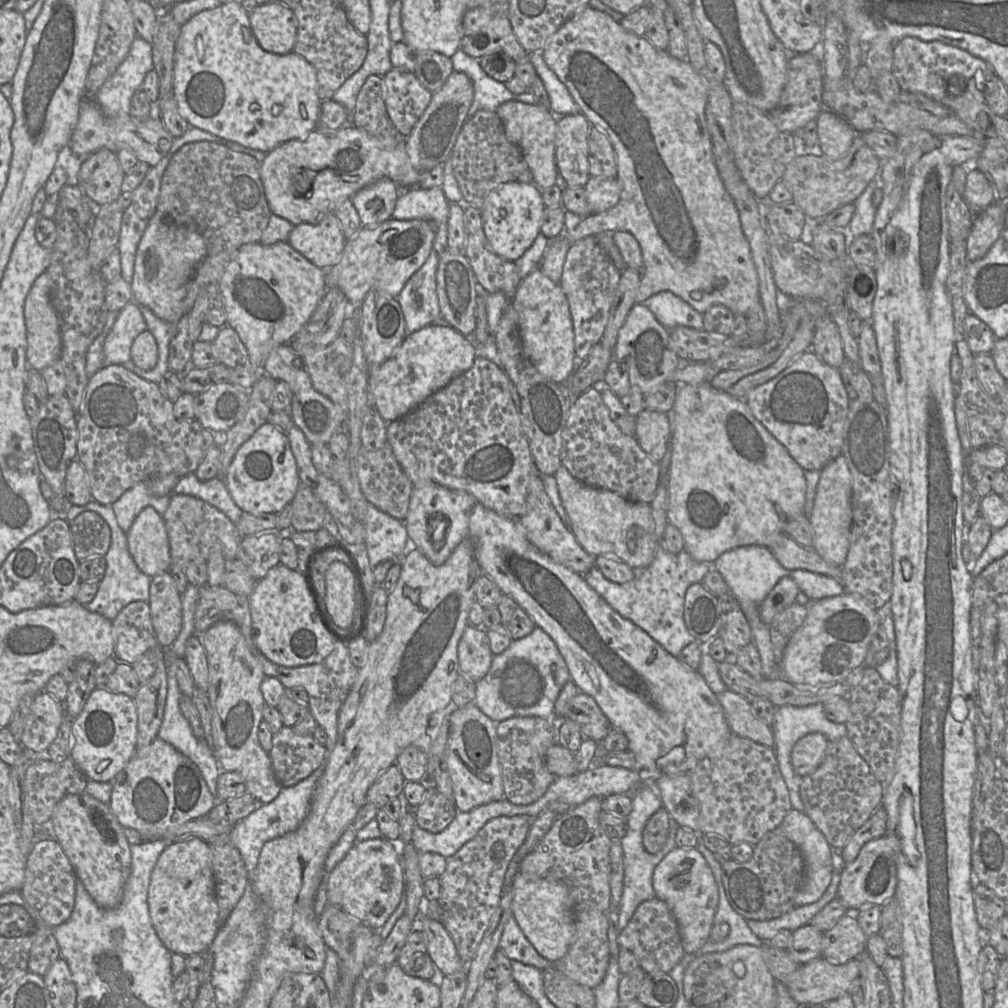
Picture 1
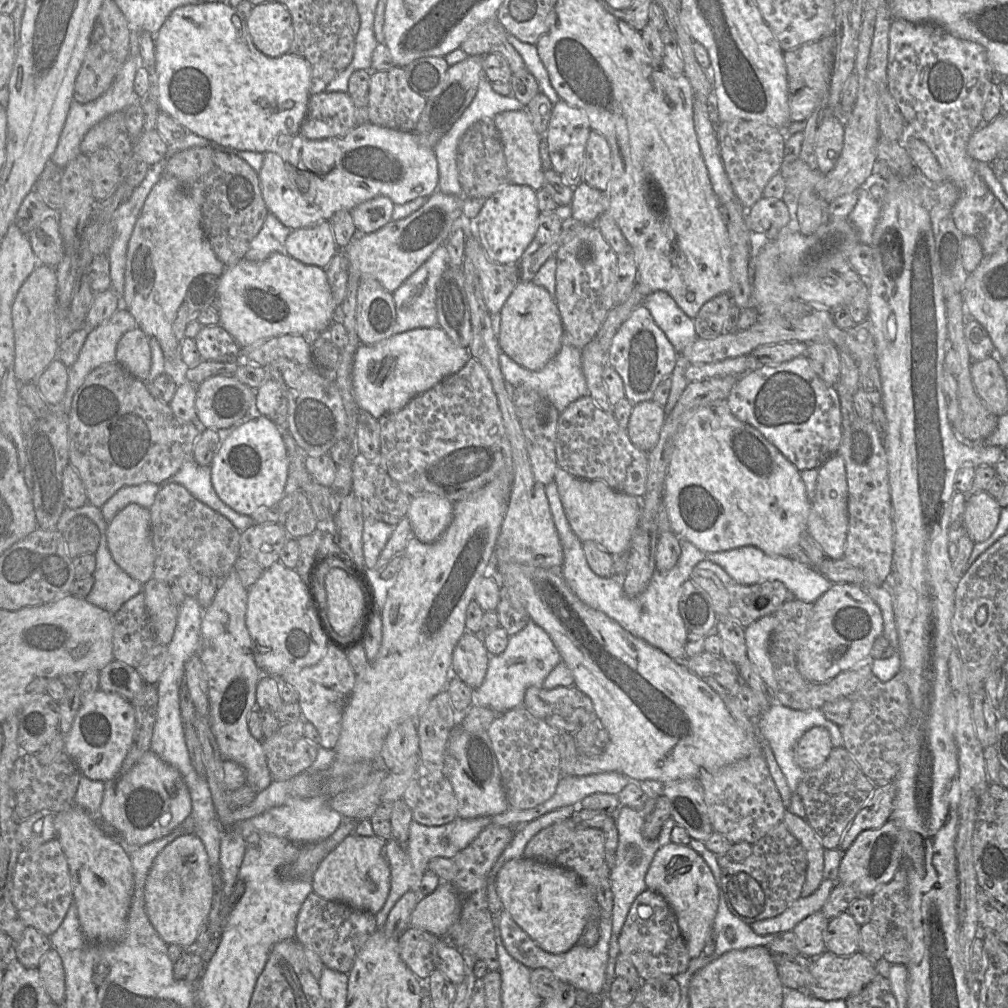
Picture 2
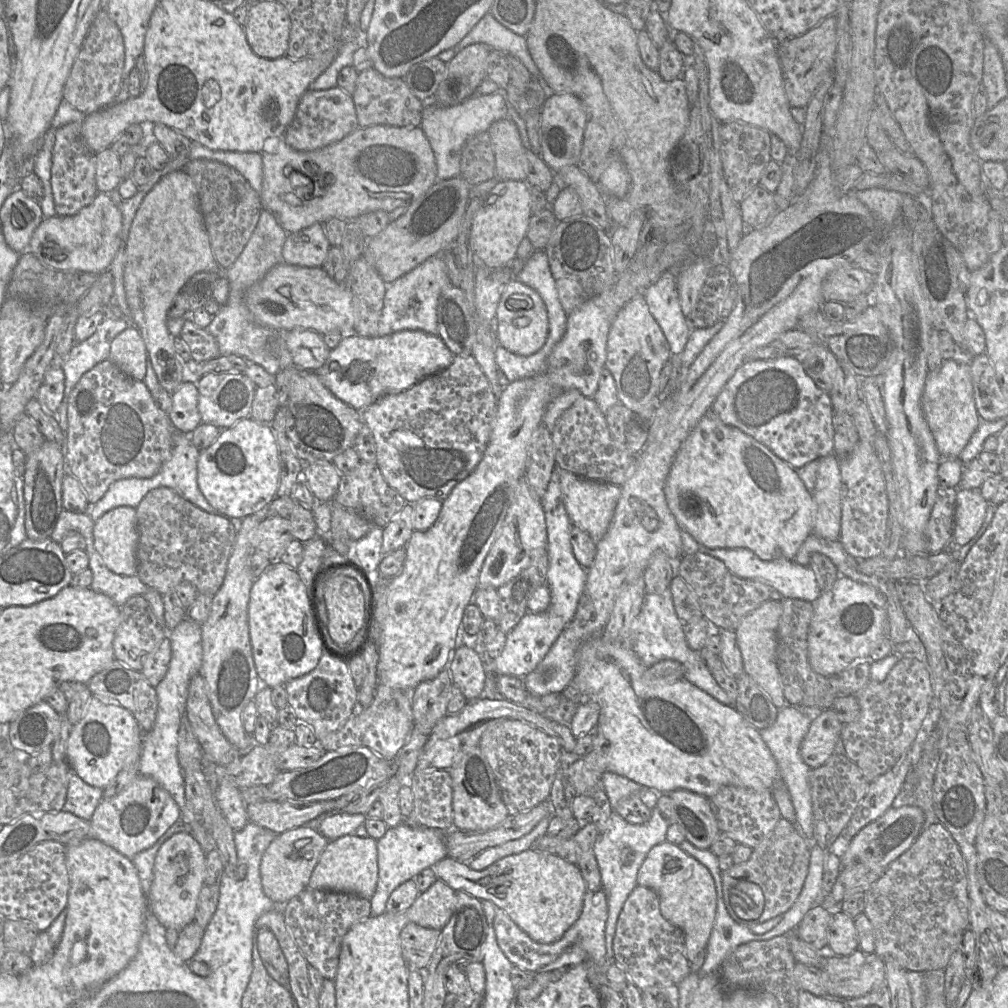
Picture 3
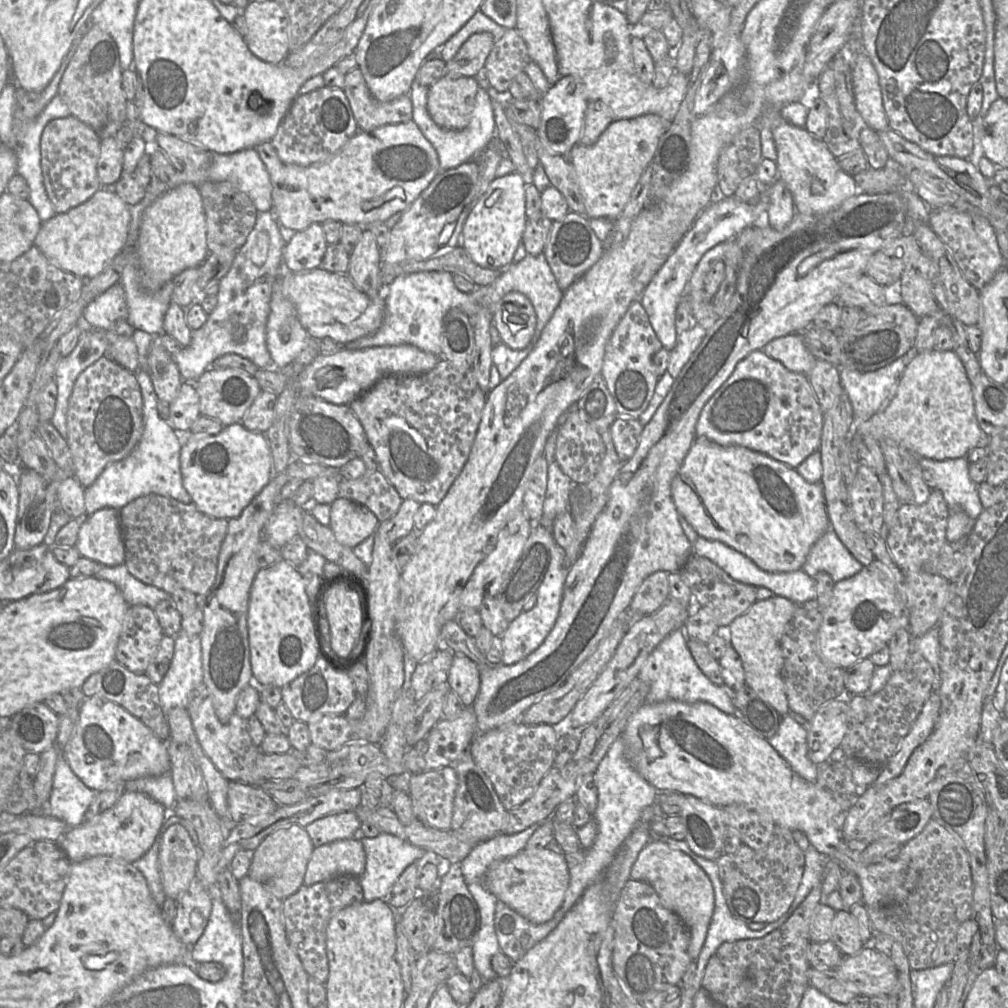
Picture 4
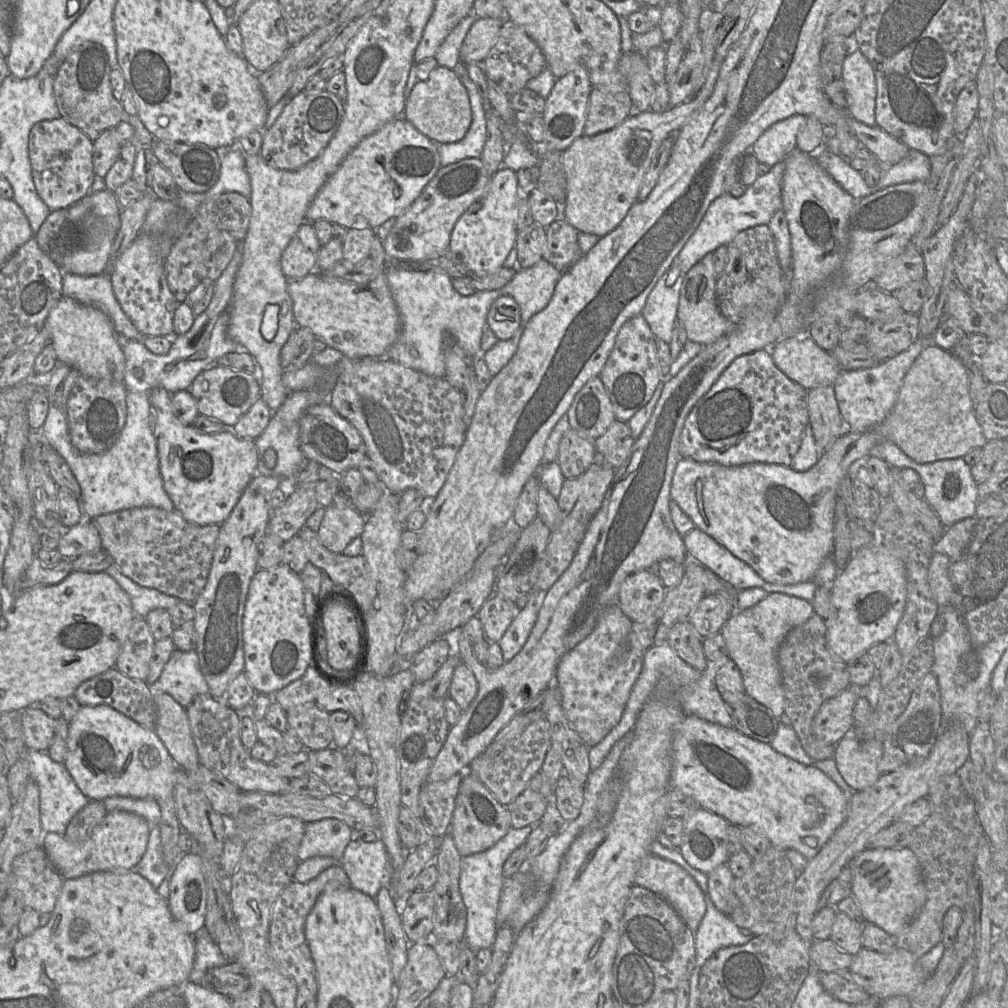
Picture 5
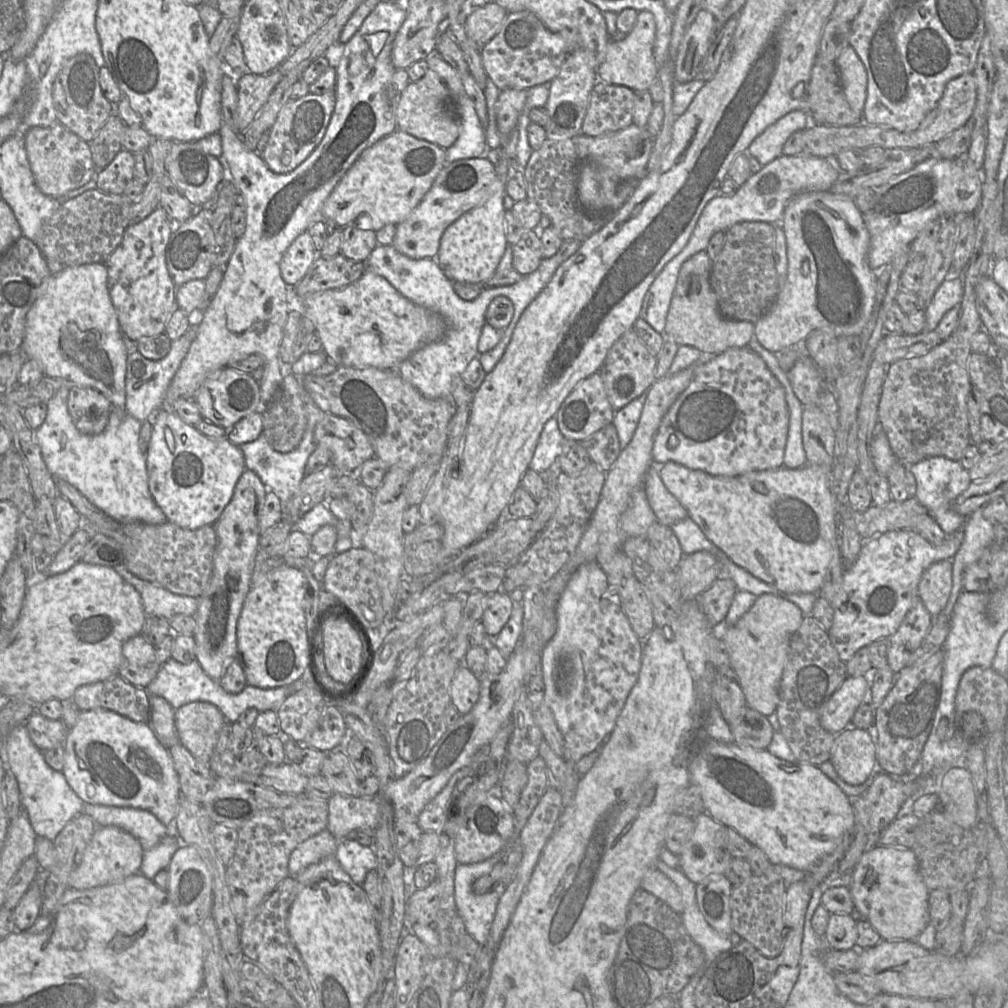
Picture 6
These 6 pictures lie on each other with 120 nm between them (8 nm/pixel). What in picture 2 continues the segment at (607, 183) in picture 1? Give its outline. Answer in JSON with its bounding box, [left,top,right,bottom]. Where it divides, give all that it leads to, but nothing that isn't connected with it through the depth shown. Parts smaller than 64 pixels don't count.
[568,181,608,225]

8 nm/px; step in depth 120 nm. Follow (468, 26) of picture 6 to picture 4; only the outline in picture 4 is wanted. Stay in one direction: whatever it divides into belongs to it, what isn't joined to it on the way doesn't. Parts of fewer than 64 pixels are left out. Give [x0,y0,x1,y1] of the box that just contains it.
[446,32,495,79]

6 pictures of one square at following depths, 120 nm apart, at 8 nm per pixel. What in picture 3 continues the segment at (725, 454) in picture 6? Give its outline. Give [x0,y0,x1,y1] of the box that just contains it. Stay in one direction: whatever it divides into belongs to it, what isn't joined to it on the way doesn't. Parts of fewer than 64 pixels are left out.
[711,356,835,469]

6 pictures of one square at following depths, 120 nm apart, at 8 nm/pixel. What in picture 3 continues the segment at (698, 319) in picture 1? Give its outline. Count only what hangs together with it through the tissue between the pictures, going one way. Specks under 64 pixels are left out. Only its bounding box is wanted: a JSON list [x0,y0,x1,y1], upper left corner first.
[643,267,691,354]

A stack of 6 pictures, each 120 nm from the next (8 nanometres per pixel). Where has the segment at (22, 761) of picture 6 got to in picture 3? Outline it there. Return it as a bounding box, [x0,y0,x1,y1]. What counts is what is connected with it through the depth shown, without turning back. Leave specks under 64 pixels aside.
[63,771,103,821]

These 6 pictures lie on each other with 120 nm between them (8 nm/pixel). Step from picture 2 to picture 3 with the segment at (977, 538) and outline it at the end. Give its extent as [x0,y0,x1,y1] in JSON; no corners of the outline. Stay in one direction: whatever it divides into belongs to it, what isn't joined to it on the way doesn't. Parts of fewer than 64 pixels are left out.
[953,489,989,546]

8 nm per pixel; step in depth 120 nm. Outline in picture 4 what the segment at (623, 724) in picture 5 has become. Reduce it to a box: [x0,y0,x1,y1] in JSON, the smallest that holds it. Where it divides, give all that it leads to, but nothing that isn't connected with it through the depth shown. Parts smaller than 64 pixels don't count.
[638,629,733,715]

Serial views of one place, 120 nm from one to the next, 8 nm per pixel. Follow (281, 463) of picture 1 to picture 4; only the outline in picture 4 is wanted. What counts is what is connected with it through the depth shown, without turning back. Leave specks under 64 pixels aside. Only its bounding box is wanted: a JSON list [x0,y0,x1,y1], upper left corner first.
[180,423,272,518]

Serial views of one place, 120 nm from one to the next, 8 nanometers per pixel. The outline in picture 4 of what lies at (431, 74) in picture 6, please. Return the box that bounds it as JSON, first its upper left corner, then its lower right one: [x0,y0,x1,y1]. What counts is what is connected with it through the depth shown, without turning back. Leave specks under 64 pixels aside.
[427,75,479,129]

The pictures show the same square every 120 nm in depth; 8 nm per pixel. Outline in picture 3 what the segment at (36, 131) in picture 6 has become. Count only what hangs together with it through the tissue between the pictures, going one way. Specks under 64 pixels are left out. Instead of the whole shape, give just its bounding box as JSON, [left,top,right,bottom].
[51,123,98,215]

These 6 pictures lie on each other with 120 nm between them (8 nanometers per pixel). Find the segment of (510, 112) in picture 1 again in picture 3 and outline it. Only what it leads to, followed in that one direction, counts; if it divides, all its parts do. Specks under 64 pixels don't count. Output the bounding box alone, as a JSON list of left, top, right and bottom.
[488,117,529,181]

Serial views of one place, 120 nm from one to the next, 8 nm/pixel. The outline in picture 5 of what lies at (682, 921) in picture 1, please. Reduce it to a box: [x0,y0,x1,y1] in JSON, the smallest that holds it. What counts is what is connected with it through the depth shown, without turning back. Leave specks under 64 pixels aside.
[635,853,706,932]

